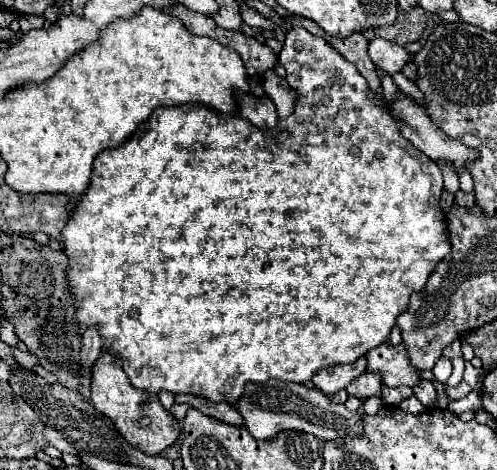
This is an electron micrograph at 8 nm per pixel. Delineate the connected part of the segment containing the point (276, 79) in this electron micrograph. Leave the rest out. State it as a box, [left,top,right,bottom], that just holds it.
[262,70,296,118]

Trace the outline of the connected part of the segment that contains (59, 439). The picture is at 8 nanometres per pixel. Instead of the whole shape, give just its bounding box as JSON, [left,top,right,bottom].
[44,426,74,454]

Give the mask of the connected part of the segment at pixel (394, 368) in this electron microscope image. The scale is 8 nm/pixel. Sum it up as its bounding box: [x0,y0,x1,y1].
[366,344,420,386]

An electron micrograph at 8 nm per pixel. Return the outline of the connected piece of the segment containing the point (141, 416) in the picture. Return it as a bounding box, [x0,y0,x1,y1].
[90,352,180,454]

